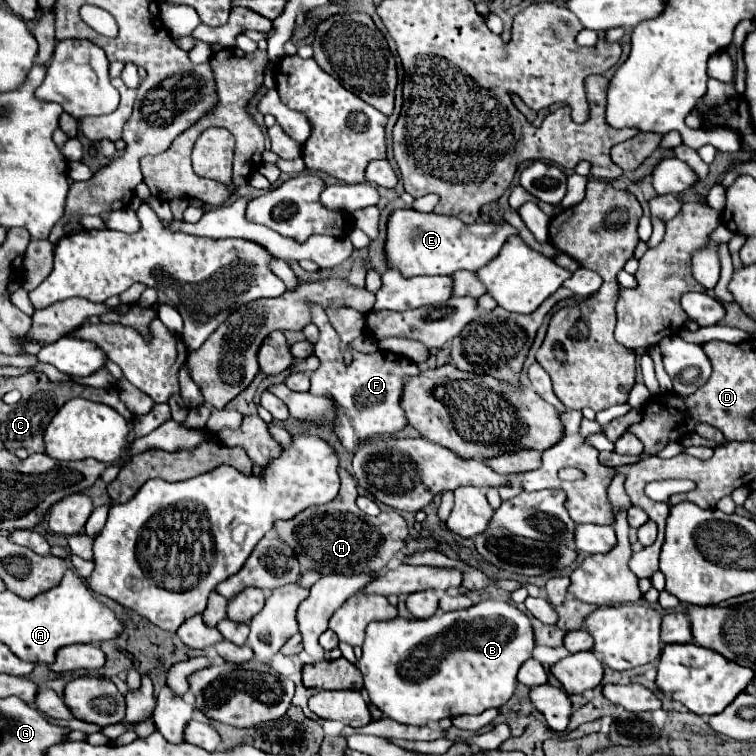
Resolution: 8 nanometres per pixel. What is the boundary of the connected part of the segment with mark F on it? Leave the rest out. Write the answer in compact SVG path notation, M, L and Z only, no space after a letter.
M311 305L311 323L317 325L319 329L319 339L315 343L315 355L319 357L321 365L317 371L311 373L311 393L313 395L325 395L335 401L337 409L337 423L335 433L339 435L343 447L353 451L359 447L365 439L371 439L375 435L391 435L407 425L405 413L399 407L401 393L403 393L403 383L405 377L419 375L419 367L397 353L381 351L373 355L363 355L351 349L353 353L353 363L345 367L341 349L339 349L339 335L331 327L323 307Z

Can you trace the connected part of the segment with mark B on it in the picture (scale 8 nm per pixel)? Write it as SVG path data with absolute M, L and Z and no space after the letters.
M487 599L461 611L437 611L429 619L387 619L367 625L359 671L371 703L389 719L405 725L429 725L445 717L479 715L485 709L505 705L515 687L519 667L531 659L535 647L531 621L515 605L507 601Z

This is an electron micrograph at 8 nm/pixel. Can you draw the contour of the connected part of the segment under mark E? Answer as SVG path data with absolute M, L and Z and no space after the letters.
M397 209L389 217L387 225L387 265L399 269L405 277L453 275L461 269L477 271L499 253L505 239L511 235L517 235L517 229L509 223L489 221L465 225L455 217L419 213L413 209Z

